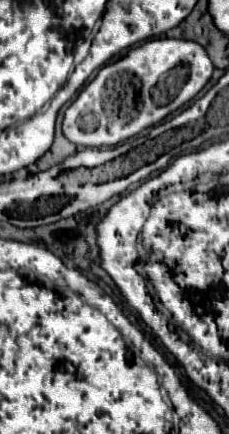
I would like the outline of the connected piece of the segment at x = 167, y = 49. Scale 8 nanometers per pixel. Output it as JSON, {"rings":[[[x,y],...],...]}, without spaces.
{"rings":[[[171,38],[149,40],[97,72],[65,110],[63,134],[77,146],[117,146],[187,104],[203,90],[211,74],[213,64],[197,42]]]}

